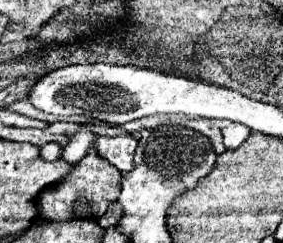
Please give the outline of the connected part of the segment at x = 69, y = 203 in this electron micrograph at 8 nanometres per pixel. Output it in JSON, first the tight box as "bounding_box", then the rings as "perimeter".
{"bounding_box":[36,155,122,225],"perimeter":[[[88,155],[86,159],[82,159],[80,163],[74,165],[74,171],[72,171],[70,175],[66,175],[62,181],[58,181],[56,185],[50,185],[50,187],[46,187],[46,189],[42,191],[42,195],[40,195],[40,217],[38,217],[36,225],[42,223],[42,221],[70,221],[70,219],[74,219],[74,201],[76,201],[76,199],[82,199],[82,197],[86,197],[88,203],[90,203],[90,209],[92,209],[92,215],[90,215],[90,217],[92,217],[92,219],[98,219],[100,215],[106,213],[108,205],[110,205],[114,199],[118,199],[120,181],[122,181],[122,171],[120,171],[120,169],[116,169],[112,163],[108,163],[106,159],[102,159],[102,157],[98,157],[98,155]]]}

